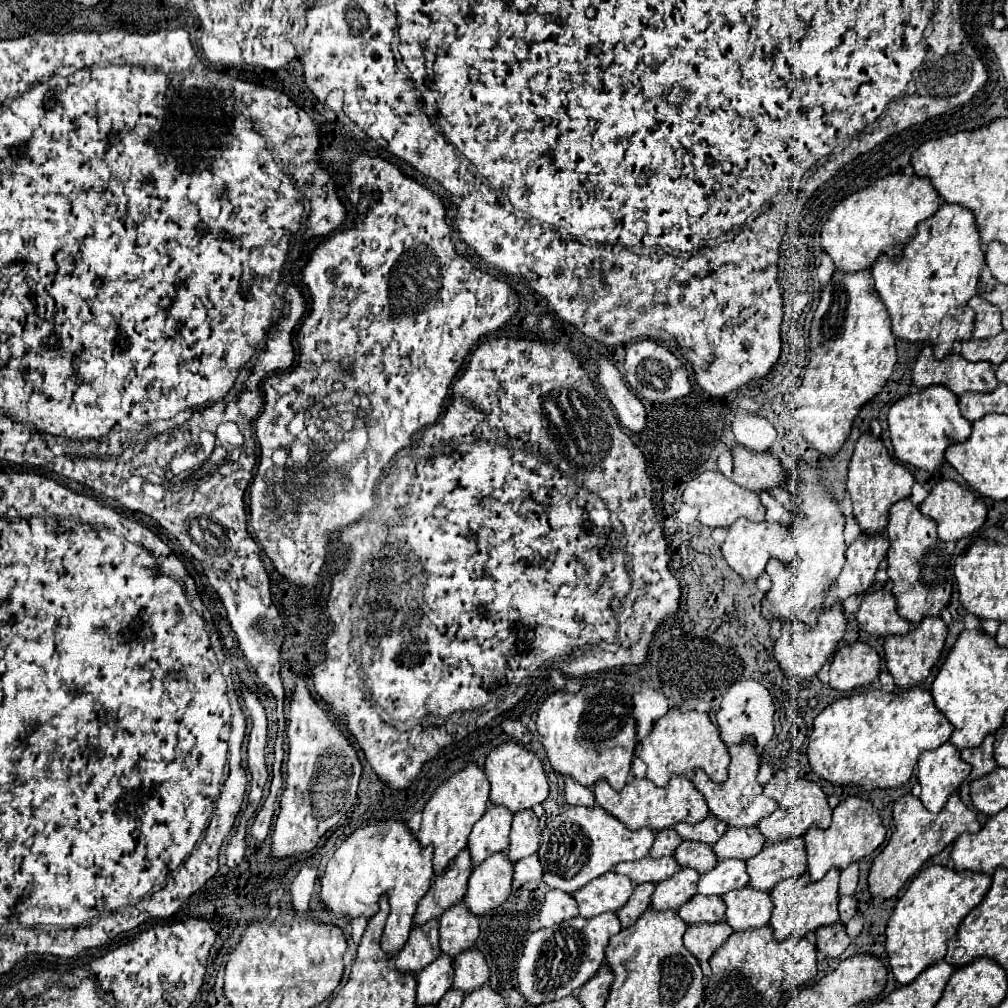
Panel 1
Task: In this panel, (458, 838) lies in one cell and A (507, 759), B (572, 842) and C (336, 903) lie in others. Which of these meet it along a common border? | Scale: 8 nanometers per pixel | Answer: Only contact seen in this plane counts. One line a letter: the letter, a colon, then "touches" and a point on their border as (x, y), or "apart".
A: touches (487, 780)
B: apart
C: touches (432, 853)

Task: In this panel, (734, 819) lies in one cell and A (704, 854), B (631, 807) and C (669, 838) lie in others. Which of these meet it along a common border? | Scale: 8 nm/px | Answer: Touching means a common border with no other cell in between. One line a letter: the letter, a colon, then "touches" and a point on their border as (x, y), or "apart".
A: apart
B: touches (701, 794)
C: apart

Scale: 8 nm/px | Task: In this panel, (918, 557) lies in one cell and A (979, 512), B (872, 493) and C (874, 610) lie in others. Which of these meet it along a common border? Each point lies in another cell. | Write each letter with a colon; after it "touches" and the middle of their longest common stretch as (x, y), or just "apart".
A: touches (935, 524)
B: touches (888, 512)
C: touches (897, 609)

